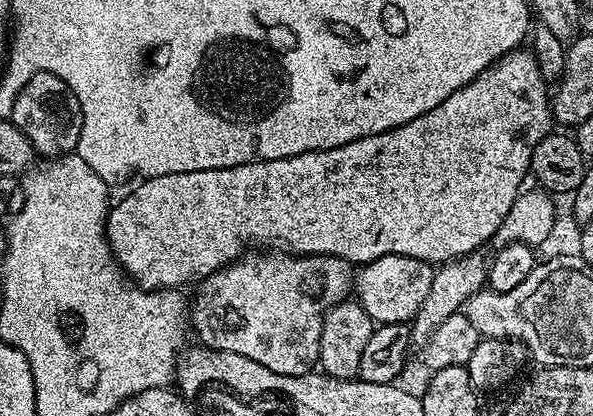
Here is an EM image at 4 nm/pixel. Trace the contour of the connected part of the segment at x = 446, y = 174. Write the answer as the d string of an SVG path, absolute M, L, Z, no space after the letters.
M512 48L500 61L495 61L483 68L477 79L466 81L465 87L455 89L453 95L445 99L445 103L437 103L433 111L425 111L425 115L417 115L417 119L409 119L409 123L401 123L399 127L393 127L384 133L369 135L365 139L357 139L341 147L293 155L289 159L254 161L228 169L185 171L140 180L138 182L140 185L132 193L125 194L119 202L116 200L110 206L110 212L106 217L108 245L120 269L141 289L179 289L190 281L198 282L208 277L210 273L215 273L231 262L238 261L246 250L243 248L253 241L276 241L279 244L276 246L295 255L340 257L352 263L376 261L390 253L394 257L412 257L428 263L446 263L457 257L465 257L469 253L482 250L484 248L482 245L494 238L497 227L501 227L505 215L509 215L509 207L513 207L513 203L524 188L523 180L528 180L533 147L537 147L537 143L541 143L541 139L545 139L552 129L549 85L539 73L539 63L533 53L526 48Z

